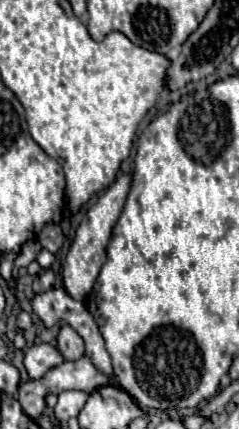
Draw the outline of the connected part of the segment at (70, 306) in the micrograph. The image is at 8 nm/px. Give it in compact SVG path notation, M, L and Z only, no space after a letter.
M52 289L48 293L36 295L32 307L46 329L50 329L60 319L70 323L78 331L78 335L82 335L82 339L86 341L86 353L90 355L94 365L102 373L112 375L112 363L104 347L104 339L82 301L74 301L72 297L68 297L64 289Z

